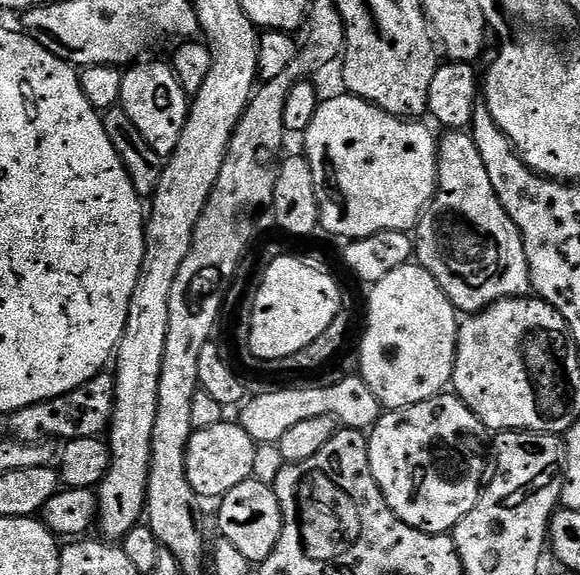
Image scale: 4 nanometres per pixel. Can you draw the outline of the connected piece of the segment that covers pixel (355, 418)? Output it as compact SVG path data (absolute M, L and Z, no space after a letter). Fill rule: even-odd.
M361 375L346 376L339 384L326 384L323 388L278 388L275 392L262 392L259 396L251 395L249 399L241 405L242 417L240 423L244 430L253 438L255 444L277 444L280 438L292 426L306 421L307 418L320 418L321 416L333 416L339 425L347 428L359 430L369 430L373 428L378 417L382 415L384 409L381 402L372 394L372 390L362 381Z

